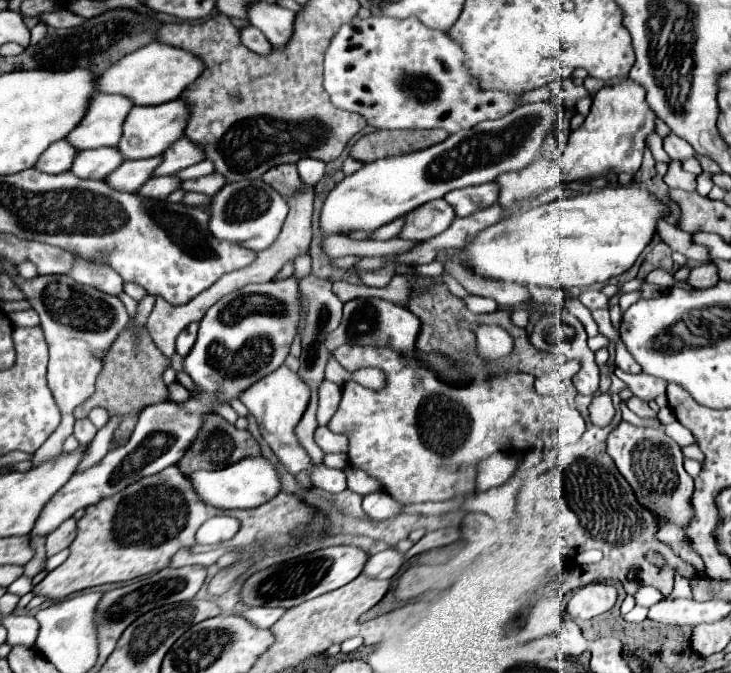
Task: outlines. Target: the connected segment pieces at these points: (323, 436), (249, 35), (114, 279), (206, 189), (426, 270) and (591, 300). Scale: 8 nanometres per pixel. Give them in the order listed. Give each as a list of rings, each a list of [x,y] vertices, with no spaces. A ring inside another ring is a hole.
[[[319,427],[315,431],[315,443],[325,451],[325,453],[347,453],[349,443],[345,435],[331,433],[327,427]]]
[[[253,25],[241,27],[239,37],[245,47],[249,47],[251,51],[255,51],[259,55],[267,55],[271,51],[271,45],[269,45],[269,41],[265,41],[265,35],[259,29],[253,29]]]
[[[81,257],[73,263],[73,269],[67,273],[67,277],[109,295],[117,295],[123,291],[123,279],[109,265],[95,265]]]
[[[211,173],[207,177],[201,179],[191,179],[191,181],[183,181],[183,189],[185,191],[197,191],[197,193],[205,193],[209,197],[213,197],[223,185],[225,185],[225,177],[221,177],[219,173]]]
[[[433,261],[433,263],[427,263],[427,265],[421,265],[421,267],[417,267],[415,271],[421,273],[421,275],[431,275],[431,277],[439,277],[441,273],[445,273],[445,269],[443,269],[443,265],[441,265],[439,261]]]
[[[587,289],[587,291],[581,293],[579,301],[581,301],[587,309],[591,309],[591,311],[595,311],[595,309],[609,309],[609,299],[607,299],[601,291]]]

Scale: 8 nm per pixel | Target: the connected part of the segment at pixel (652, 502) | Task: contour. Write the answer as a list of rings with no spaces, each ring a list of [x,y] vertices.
[[[619,423],[619,427],[615,427],[607,437],[607,453],[615,461],[621,475],[633,487],[639,503],[661,519],[661,529],[657,533],[657,539],[671,545],[679,557],[683,557],[697,571],[703,573],[705,571],[703,561],[689,547],[687,537],[685,537],[685,529],[687,529],[689,521],[693,519],[695,511],[691,505],[693,479],[683,469],[681,447],[673,439],[669,439],[663,429],[635,427],[631,423]]]

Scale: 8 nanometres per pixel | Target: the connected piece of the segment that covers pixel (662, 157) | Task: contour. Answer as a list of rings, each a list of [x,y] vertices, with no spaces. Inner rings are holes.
[[[656,132],[651,133],[651,135],[647,137],[646,147],[650,149],[656,161],[666,164],[670,162],[671,159],[663,148],[663,141]]]

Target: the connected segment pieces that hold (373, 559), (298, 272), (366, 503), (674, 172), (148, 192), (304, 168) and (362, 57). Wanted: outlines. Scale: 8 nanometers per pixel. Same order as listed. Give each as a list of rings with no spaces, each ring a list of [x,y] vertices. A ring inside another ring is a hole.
[[[395,549],[375,553],[369,557],[363,569],[363,575],[373,579],[391,579],[395,573],[399,573],[399,569],[403,567],[403,561],[405,561],[405,555]]]
[[[303,253],[303,255],[297,257],[297,261],[295,261],[295,277],[301,279],[301,277],[305,277],[307,273],[311,273],[311,257],[309,257],[307,253]]]
[[[383,491],[365,495],[362,499],[362,509],[367,513],[367,517],[377,519],[377,521],[391,519],[401,513],[401,505]]]
[[[671,161],[671,165],[669,165],[669,171],[667,171],[667,175],[665,175],[665,183],[671,187],[671,189],[683,189],[683,191],[695,191],[695,185],[697,185],[697,181],[695,181],[697,177],[693,175],[693,173],[685,173],[683,169],[681,169],[681,163],[679,161]]]
[[[153,177],[149,179],[137,193],[141,193],[143,197],[157,197],[157,199],[167,199],[173,191],[177,191],[181,187],[181,181],[177,181],[177,177]]]
[[[301,159],[297,163],[297,169],[299,169],[299,177],[305,185],[317,185],[325,173],[325,163],[323,161],[317,161],[317,159]]]
[[[355,17],[351,23],[347,23],[339,29],[339,33],[333,37],[333,41],[327,49],[327,55],[325,55],[325,89],[327,89],[333,105],[337,105],[345,111],[353,111],[353,113],[363,115],[367,119],[367,123],[375,129],[435,129],[435,127],[441,127],[441,129],[447,129],[449,133],[457,133],[461,129],[471,129],[473,125],[477,125],[485,119],[499,119],[499,117],[507,115],[509,111],[513,111],[517,107],[519,95],[479,89],[477,81],[473,77],[469,77],[471,73],[465,69],[463,61],[465,61],[465,53],[455,41],[445,37],[445,33],[441,33],[441,31],[435,31],[435,29],[429,29],[429,27],[421,25],[421,21],[417,21],[417,17],[409,17],[409,19],[369,17],[369,19],[363,19],[363,21],[359,17]]]

